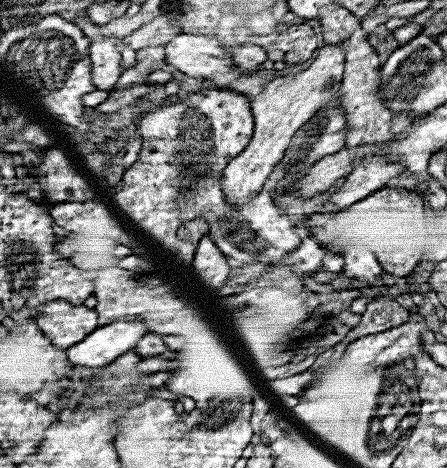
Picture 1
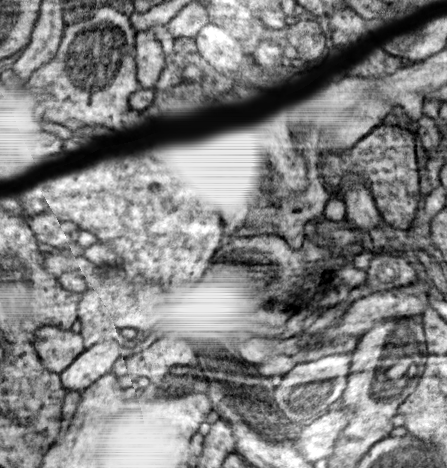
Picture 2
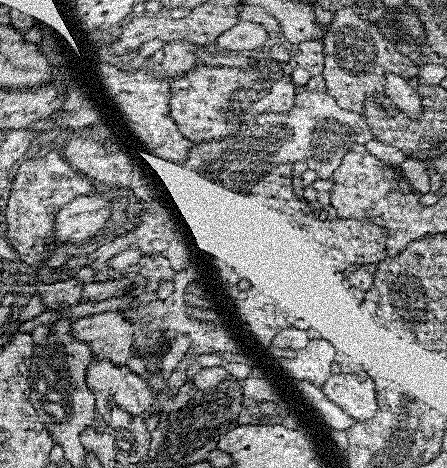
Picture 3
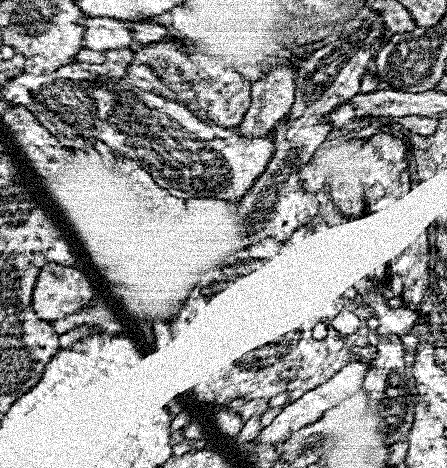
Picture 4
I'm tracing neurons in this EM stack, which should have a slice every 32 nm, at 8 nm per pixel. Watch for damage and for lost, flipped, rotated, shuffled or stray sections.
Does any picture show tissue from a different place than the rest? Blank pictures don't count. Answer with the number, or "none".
none

